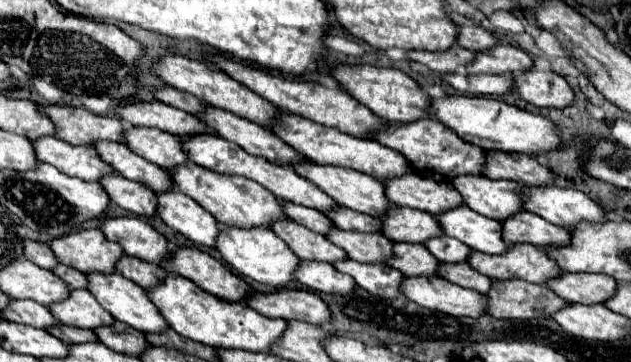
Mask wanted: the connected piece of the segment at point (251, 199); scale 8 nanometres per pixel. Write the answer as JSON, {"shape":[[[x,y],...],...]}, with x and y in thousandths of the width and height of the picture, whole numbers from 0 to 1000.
{"shape":[[[309,450],[284,456],[271,472],[271,483],[287,533],[309,550],[322,577],[328,577],[347,616],[353,616],[360,627],[379,627],[379,633],[429,627],[436,610],[458,605],[448,588],[445,555],[433,533],[423,533],[423,522],[417,522],[417,511],[410,511],[404,500],[391,500],[388,489],[334,478],[331,467],[322,467]]]}

